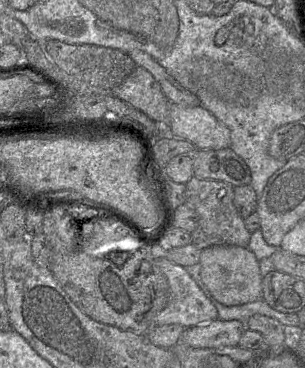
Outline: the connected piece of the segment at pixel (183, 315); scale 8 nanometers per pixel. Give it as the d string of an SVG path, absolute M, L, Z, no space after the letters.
M166 257L155 259L169 285L167 304L155 317L155 325L179 324L188 328L218 319L216 307L185 267Z

